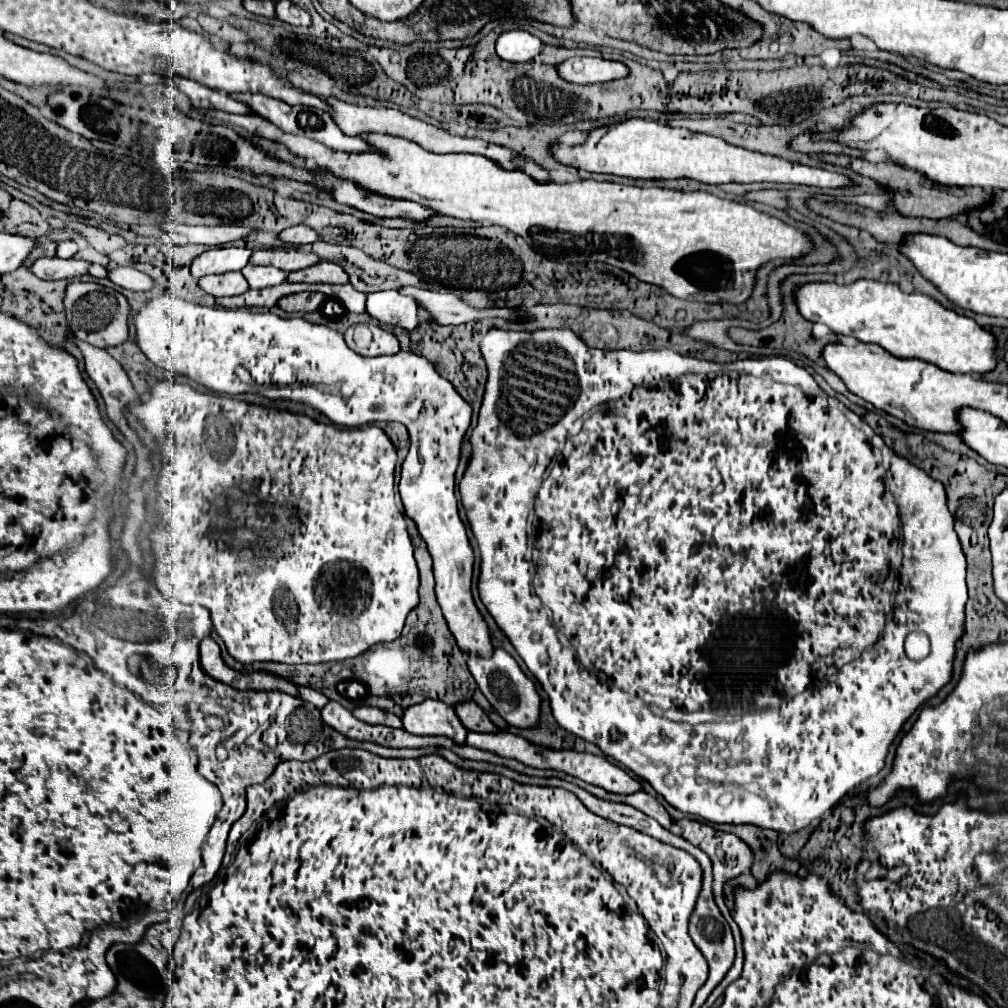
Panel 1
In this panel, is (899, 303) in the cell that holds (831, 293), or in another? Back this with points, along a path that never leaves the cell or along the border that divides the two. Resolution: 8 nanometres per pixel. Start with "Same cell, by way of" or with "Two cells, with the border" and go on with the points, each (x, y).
Same cell, by way of (865, 309)

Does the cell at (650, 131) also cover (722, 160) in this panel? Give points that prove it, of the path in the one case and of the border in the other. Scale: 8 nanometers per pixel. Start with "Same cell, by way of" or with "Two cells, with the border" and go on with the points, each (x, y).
Same cell, by way of (685, 154)

